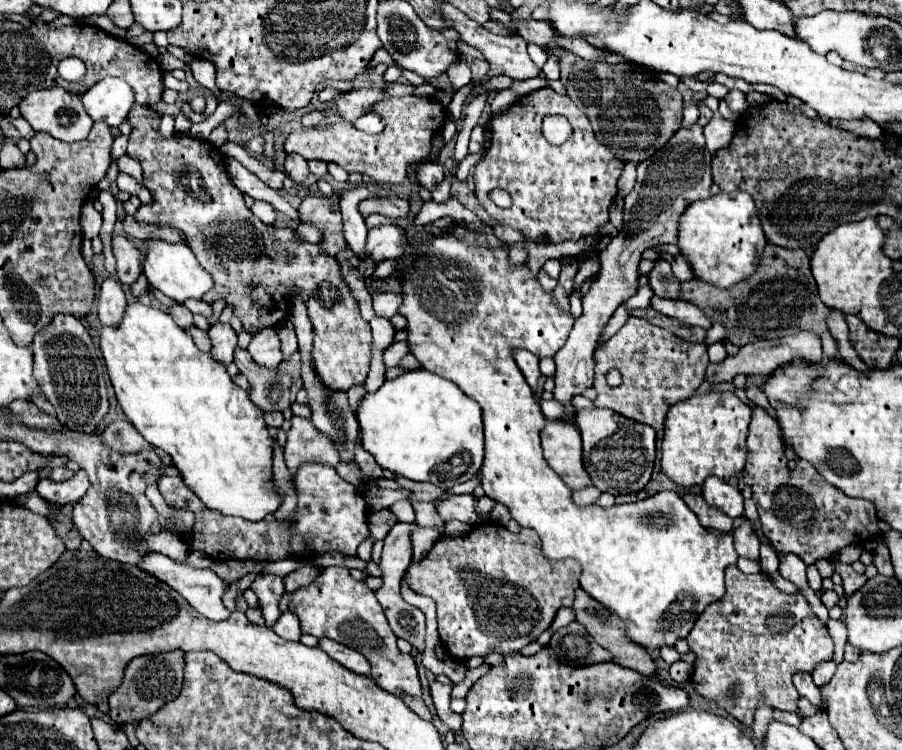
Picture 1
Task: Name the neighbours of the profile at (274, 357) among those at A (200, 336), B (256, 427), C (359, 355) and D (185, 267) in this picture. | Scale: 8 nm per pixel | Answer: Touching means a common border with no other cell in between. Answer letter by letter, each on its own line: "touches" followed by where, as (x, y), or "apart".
A: apart
B: apart
C: touches (262, 329)
D: apart

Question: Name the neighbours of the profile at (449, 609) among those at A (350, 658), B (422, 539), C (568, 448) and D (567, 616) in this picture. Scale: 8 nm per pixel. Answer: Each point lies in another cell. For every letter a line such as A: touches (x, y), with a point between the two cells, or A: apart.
A: apart
B: touches (429, 550)
C: apart
D: touches (556, 614)

